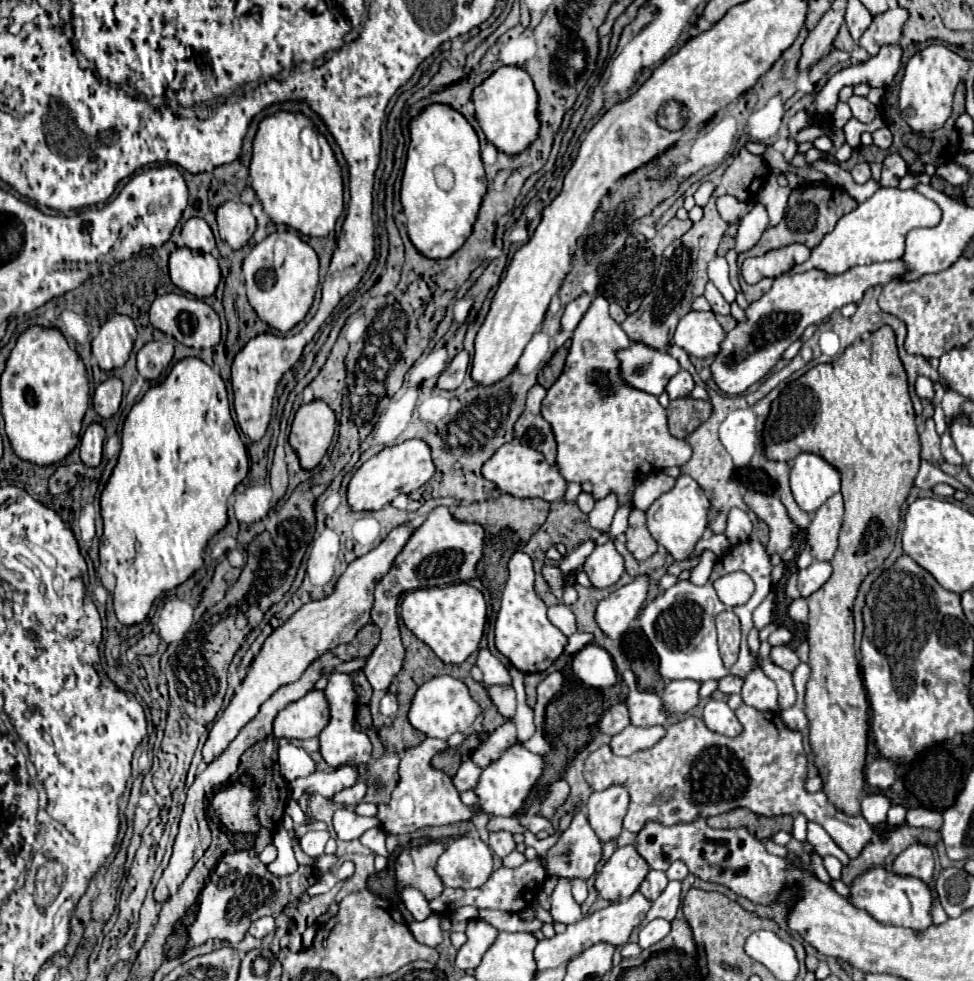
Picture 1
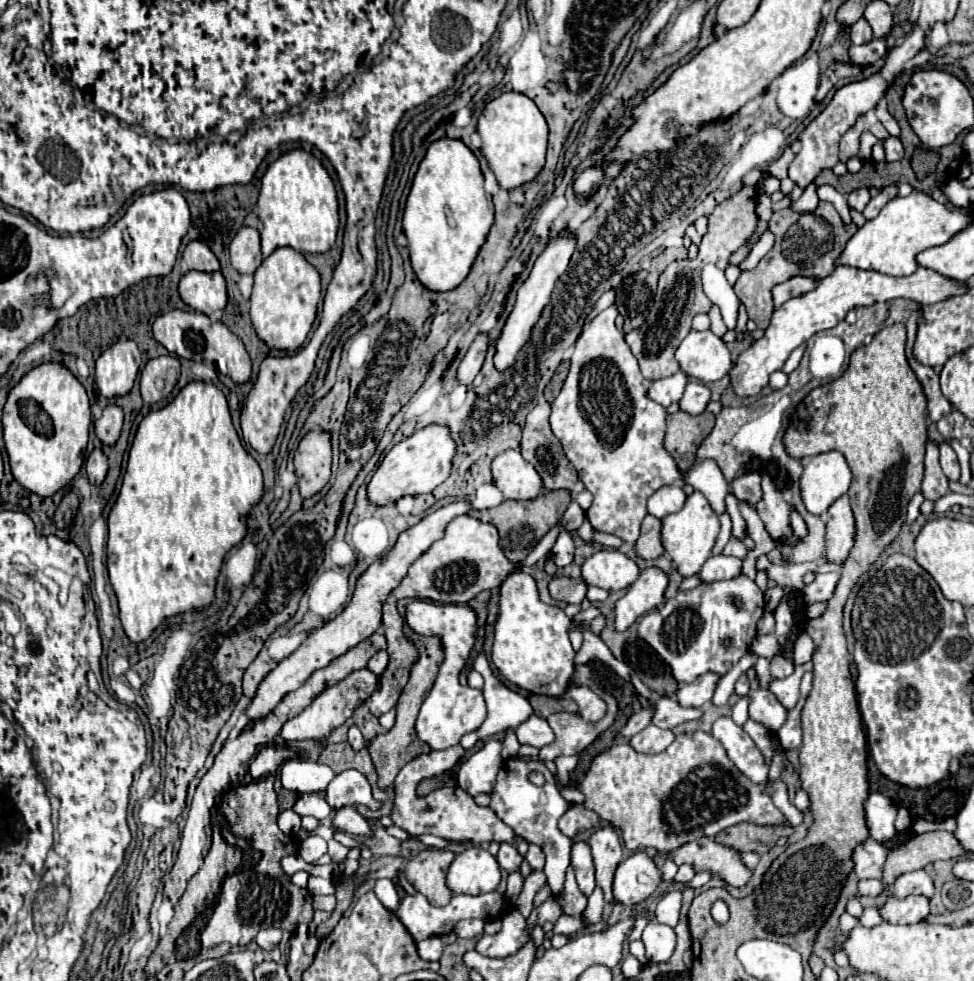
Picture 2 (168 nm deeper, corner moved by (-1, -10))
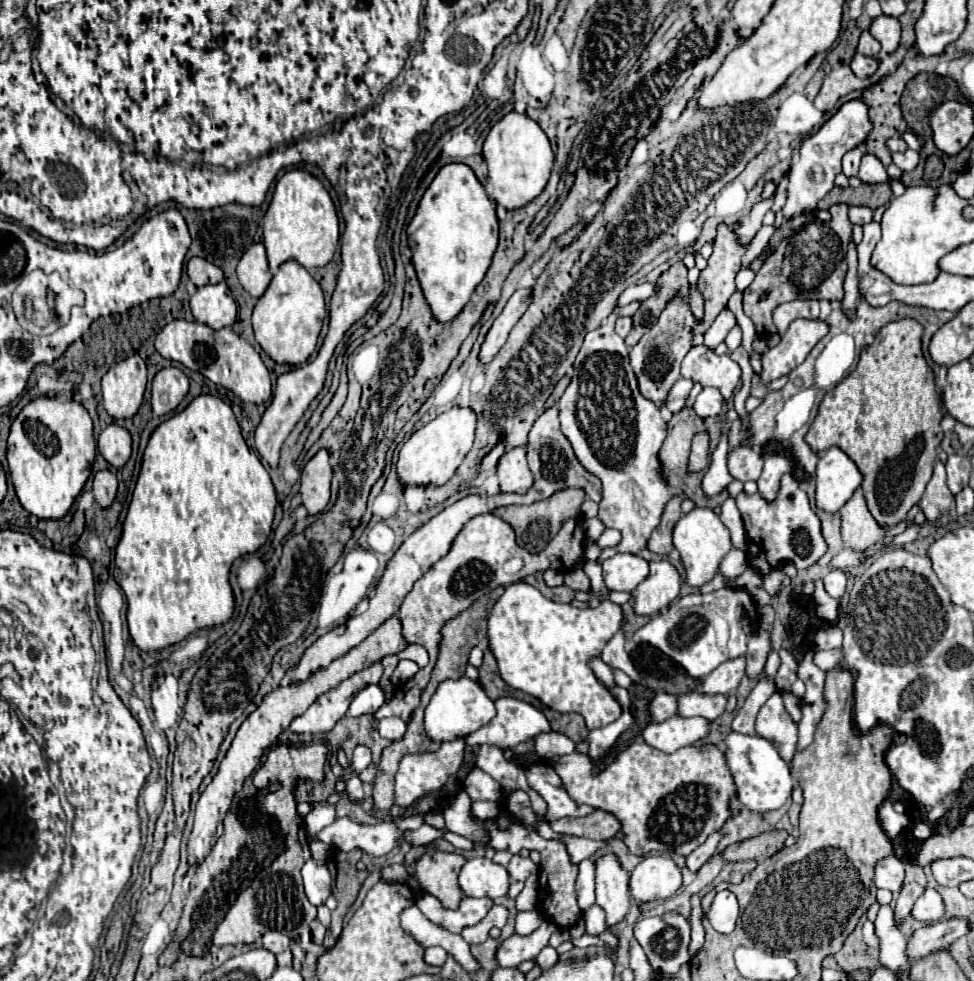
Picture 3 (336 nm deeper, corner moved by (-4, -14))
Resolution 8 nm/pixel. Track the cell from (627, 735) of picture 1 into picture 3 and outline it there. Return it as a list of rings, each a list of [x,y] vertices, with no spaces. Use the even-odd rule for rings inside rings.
[[[674,715],[672,719],[666,719],[662,723],[650,723],[642,731],[642,737],[646,739],[648,745],[664,753],[674,753],[680,747],[694,745],[696,741],[704,739],[710,733],[710,725],[712,721],[704,717]]]

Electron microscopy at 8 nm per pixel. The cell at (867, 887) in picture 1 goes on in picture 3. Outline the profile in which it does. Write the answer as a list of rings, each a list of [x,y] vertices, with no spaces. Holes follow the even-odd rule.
[[[926,887],[924,893],[918,897],[914,909],[912,909],[912,917],[918,919],[918,921],[924,921],[924,923],[934,923],[934,921],[940,921],[946,913],[946,907],[944,907],[944,899],[942,895],[932,889],[932,887]]]

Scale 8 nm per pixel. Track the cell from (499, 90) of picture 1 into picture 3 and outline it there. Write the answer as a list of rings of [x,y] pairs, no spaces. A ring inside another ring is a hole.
[[[508,113],[492,127],[484,141],[484,159],[488,165],[488,195],[506,211],[520,209],[534,201],[546,187],[554,163],[554,153],[546,133],[528,115]]]

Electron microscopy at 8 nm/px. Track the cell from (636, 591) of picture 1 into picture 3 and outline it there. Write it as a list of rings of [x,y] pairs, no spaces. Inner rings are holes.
[[[662,559],[662,561],[650,561],[650,575],[634,589],[634,601],[636,601],[636,613],[640,615],[652,615],[660,609],[668,607],[670,601],[674,601],[680,593],[680,573],[676,567]]]

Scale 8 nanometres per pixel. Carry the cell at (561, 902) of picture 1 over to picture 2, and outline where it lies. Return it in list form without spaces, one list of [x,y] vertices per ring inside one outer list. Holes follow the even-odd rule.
[[[518,757],[505,760],[501,769],[499,769],[499,773],[497,773],[497,781],[495,781],[493,791],[491,791],[491,805],[489,807],[521,839],[525,839],[527,843],[535,843],[535,845],[545,849],[545,855],[547,855],[547,861],[545,861],[547,883],[549,883],[553,895],[559,897],[561,891],[563,891],[563,885],[565,885],[565,873],[567,873],[567,867],[569,867],[569,853],[571,853],[573,839],[565,837],[557,827],[557,821],[569,809],[569,803],[561,797],[561,793],[557,789],[557,783],[553,783],[553,775],[545,767],[545,763],[541,763],[541,761],[523,761]],[[533,771],[541,771],[545,775],[545,785],[543,787],[537,787],[529,781],[529,775]]]

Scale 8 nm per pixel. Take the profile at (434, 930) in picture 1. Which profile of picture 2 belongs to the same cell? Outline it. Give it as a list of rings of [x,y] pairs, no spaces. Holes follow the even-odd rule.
[[[429,937],[429,939],[419,941],[417,949],[419,949],[421,959],[425,959],[425,961],[439,961],[439,957],[443,953],[443,943],[441,943],[439,937]]]

